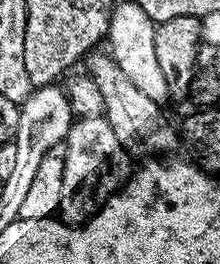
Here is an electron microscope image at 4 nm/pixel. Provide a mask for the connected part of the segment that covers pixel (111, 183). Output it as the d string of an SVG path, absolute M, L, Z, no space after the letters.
M104 117L77 118L62 144L62 154L64 172L58 218L69 225L83 225L128 182L130 156L126 149L122 149L122 141L118 141L114 129L110 129Z

